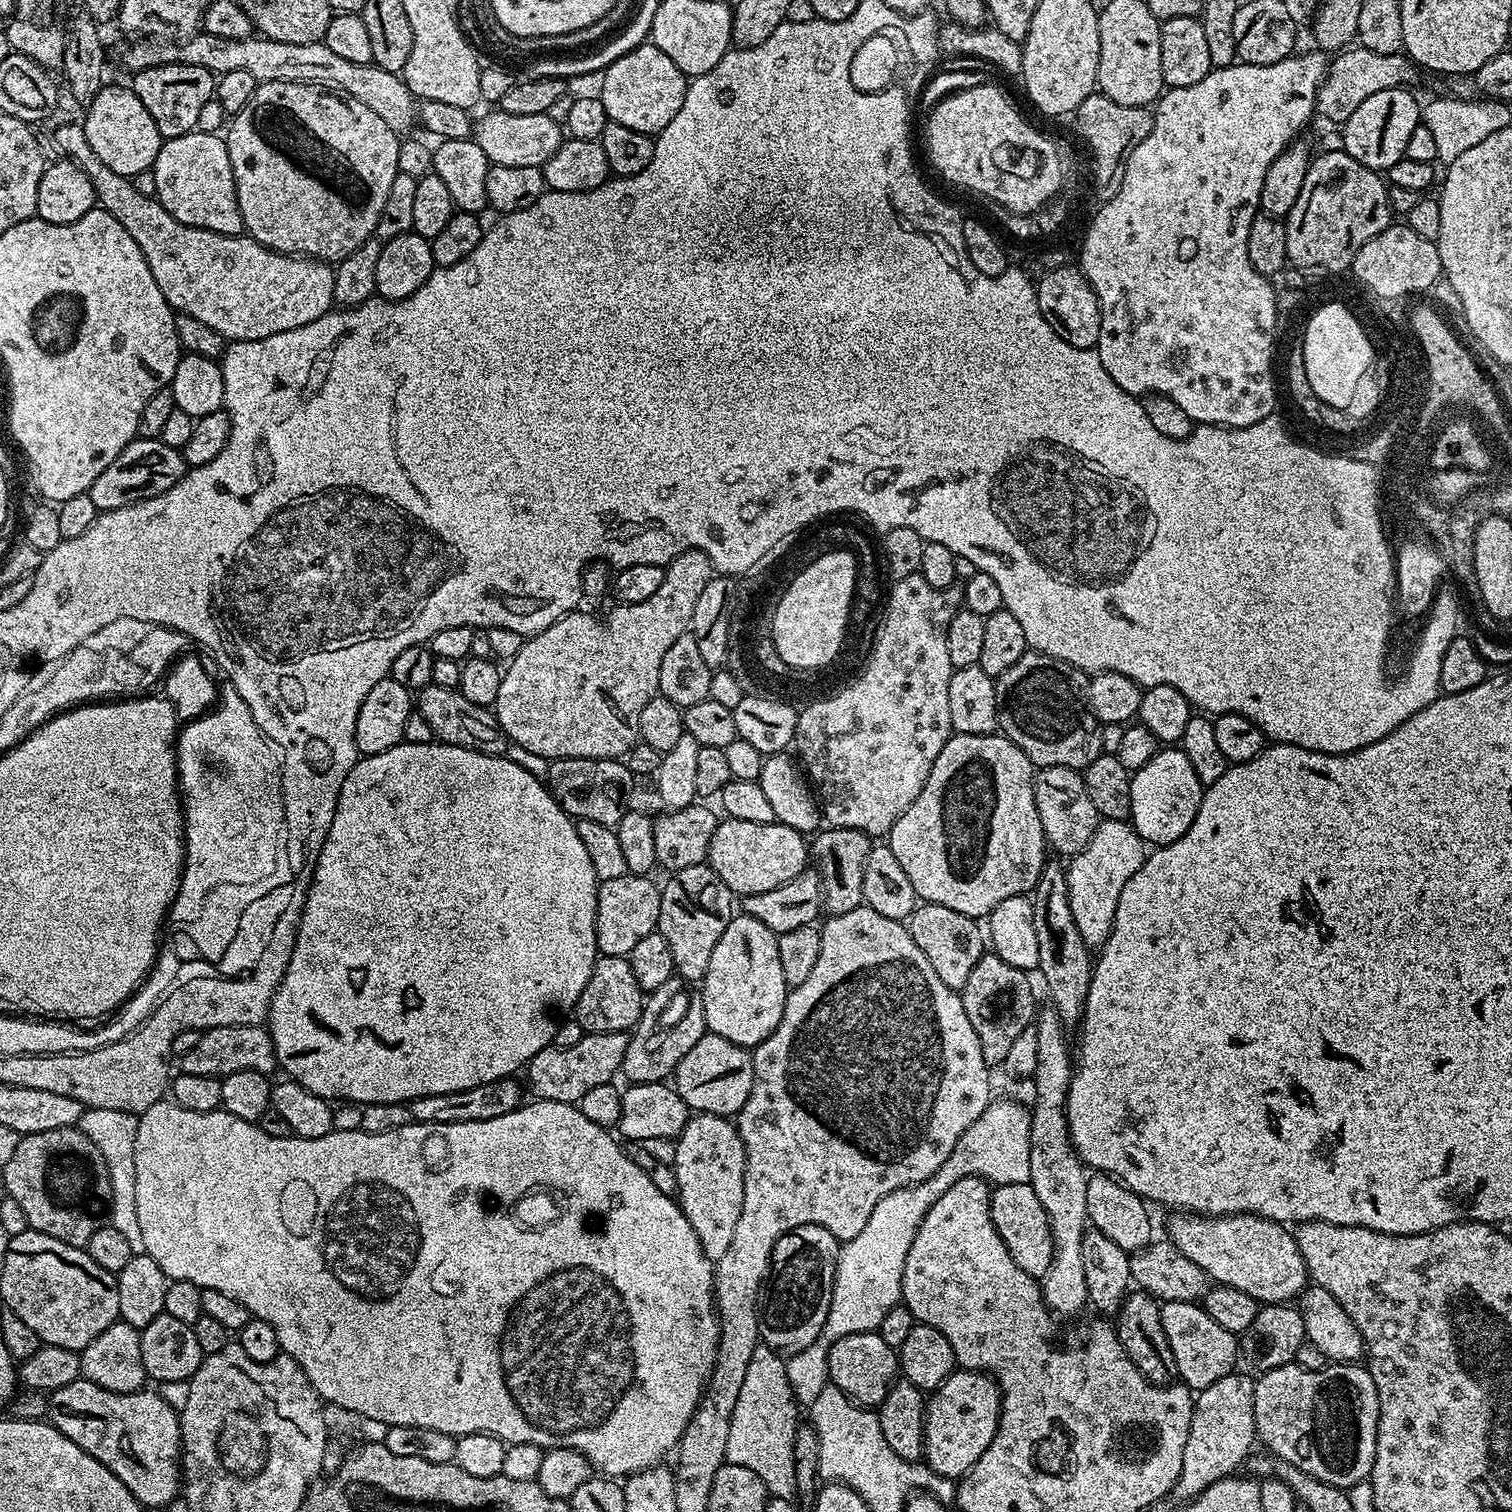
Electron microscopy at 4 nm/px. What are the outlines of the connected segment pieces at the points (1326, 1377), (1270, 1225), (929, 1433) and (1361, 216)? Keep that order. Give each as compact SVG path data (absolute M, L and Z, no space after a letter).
M1293 1362L1263 1373L1255 1381L1254 1418L1259 1443L1298 1470L1345 1490L1371 1477L1379 1417L1374 1378L1367 1367L1356 1362L1332 1362L1321 1372L1302 1370Z
M1255 1214L1169 1216L1172 1217L1168 1220L1167 1239L1216 1284L1242 1290L1242 1294L1250 1294L1261 1305L1295 1301L1309 1287L1306 1262L1298 1250L1295 1235L1285 1225Z
M957 1370L949 1374L946 1382L927 1397L924 1406L924 1455L923 1463L938 1476L963 1478L976 1465L978 1458L986 1454L1000 1421L1000 1388L993 1377L982 1372Z
M1320 152L1308 165L1308 173L1306 174L1306 182L1302 182L1302 194L1298 194L1298 202L1294 202L1294 206L1289 210L1286 217L1286 250L1288 251L1288 264L1294 266L1297 264L1300 268L1325 268L1328 272L1340 272L1351 269L1352 260L1358 254L1358 250L1362 250L1362 246L1366 246L1366 242L1370 238L1374 238L1378 234L1382 234L1382 230L1391 228L1394 223L1394 213L1392 204L1388 200L1388 189L1386 180L1383 175L1375 168L1367 168L1362 166L1362 162L1358 162L1354 158L1350 158L1348 152Z

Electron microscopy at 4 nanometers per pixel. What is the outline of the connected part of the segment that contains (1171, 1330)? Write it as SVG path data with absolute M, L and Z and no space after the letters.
M1166 1301L1160 1304L1162 1330L1166 1330L1166 1342L1174 1354L1177 1377L1187 1388L1201 1390L1209 1387L1237 1366L1238 1340L1230 1330L1222 1330L1199 1303L1190 1301Z

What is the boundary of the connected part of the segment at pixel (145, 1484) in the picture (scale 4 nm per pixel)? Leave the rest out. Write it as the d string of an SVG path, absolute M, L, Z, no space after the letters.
M83 1378L70 1386L62 1386L54 1393L54 1403L49 1407L50 1423L71 1436L73 1442L90 1454L106 1470L110 1470L134 1494L136 1501L148 1510L159 1510L164 1504L177 1499L182 1488L182 1449L180 1446L180 1414L171 1408L156 1392L111 1392L102 1390L94 1382Z

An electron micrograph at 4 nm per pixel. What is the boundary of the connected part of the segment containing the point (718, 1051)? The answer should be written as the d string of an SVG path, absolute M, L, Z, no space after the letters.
M705 1032L698 1043L678 1062L674 1087L693 1113L709 1112L715 1116L735 1117L746 1106L754 1086L754 1062L749 1049L738 1046L713 1032Z

